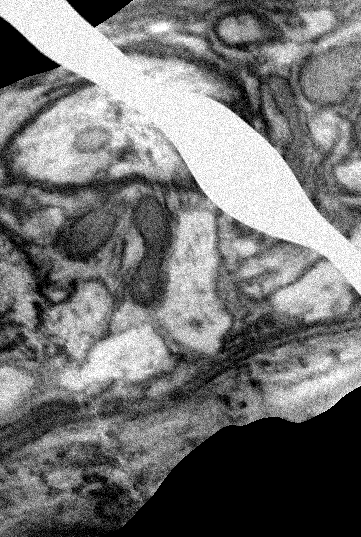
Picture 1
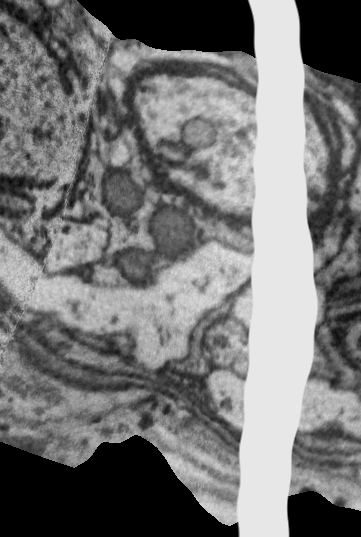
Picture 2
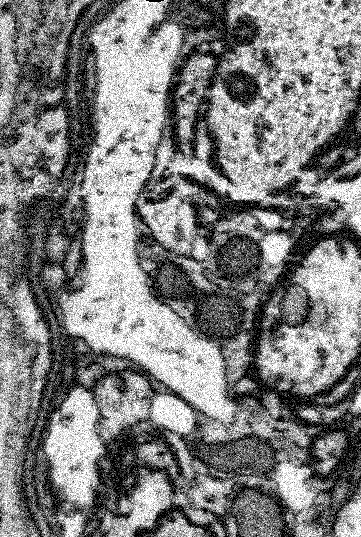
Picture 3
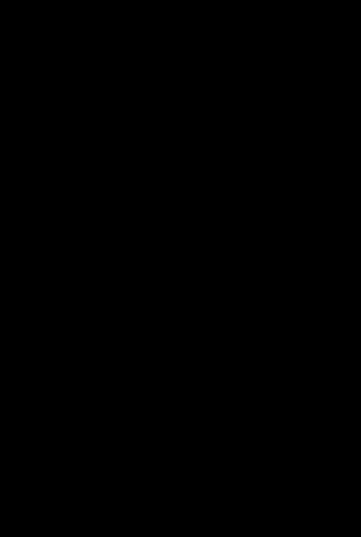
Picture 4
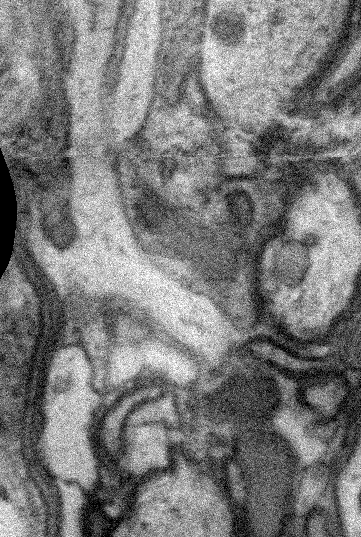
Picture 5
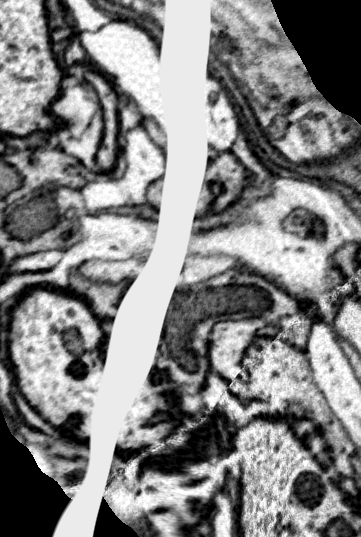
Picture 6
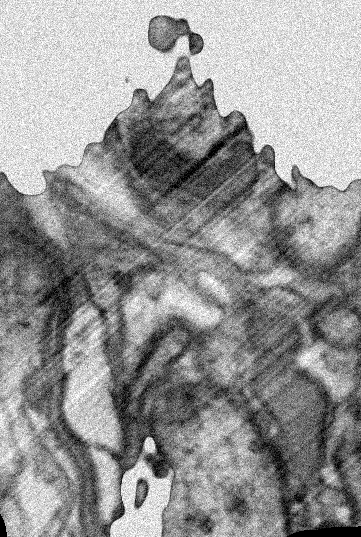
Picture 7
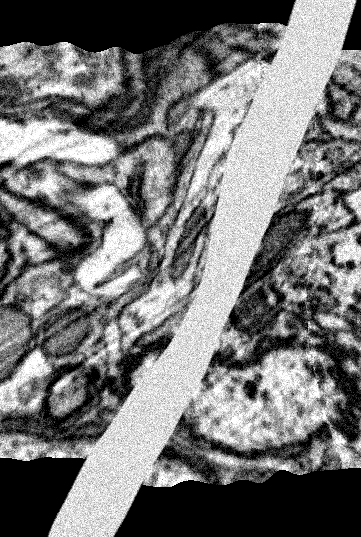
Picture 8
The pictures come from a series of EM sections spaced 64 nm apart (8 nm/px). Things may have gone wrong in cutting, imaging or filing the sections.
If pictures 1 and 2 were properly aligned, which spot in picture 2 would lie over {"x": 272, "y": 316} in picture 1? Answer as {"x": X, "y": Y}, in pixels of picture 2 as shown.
{"x": 208, "y": 385}

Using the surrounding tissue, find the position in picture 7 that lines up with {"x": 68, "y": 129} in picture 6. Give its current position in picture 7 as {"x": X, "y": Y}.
{"x": 190, "y": 391}

